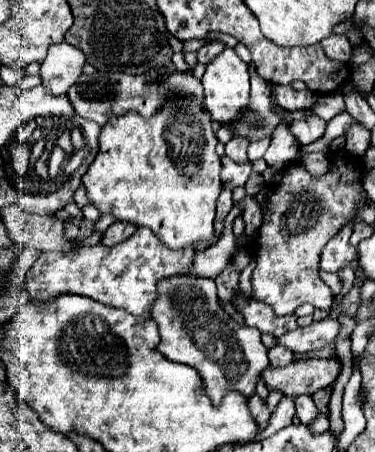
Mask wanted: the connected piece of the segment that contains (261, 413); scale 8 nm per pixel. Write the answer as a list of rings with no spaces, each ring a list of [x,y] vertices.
[[[253,394],[253,396],[249,398],[249,410],[251,410],[251,414],[255,416],[257,424],[261,424],[261,428],[265,428],[267,422],[269,422],[269,416],[271,416],[271,410],[269,410],[267,402],[263,402],[257,394]]]

